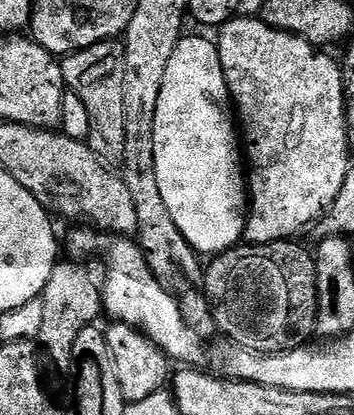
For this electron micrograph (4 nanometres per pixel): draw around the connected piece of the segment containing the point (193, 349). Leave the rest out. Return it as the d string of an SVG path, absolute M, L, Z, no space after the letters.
M77 226L69 237L64 237L63 244L69 247L70 257L93 258L98 256L105 263L103 267L103 287L101 302L104 315L118 324L131 324L141 329L149 339L156 342L158 348L169 357L170 361L185 360L186 365L197 366L205 356L201 345L202 333L190 328L183 318L179 302L155 278L151 266L141 252L140 244L129 238L112 234L102 234L89 226Z

